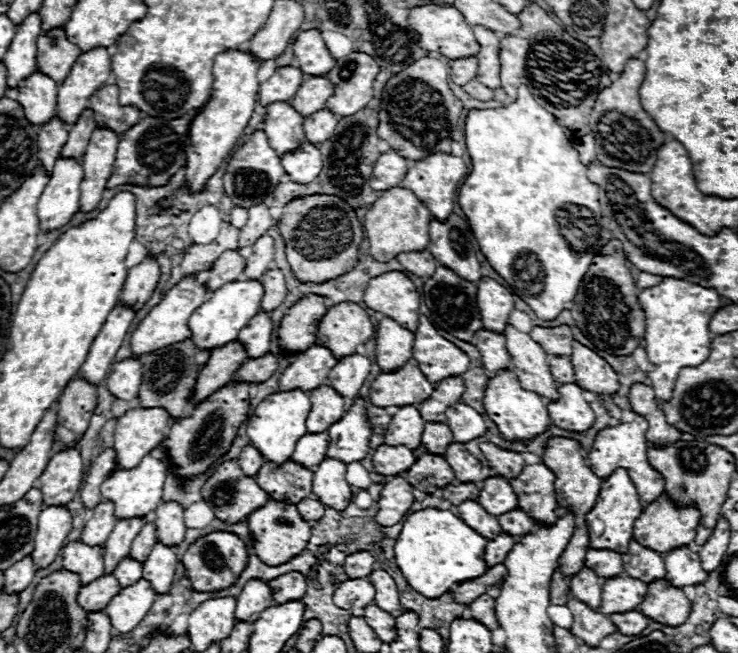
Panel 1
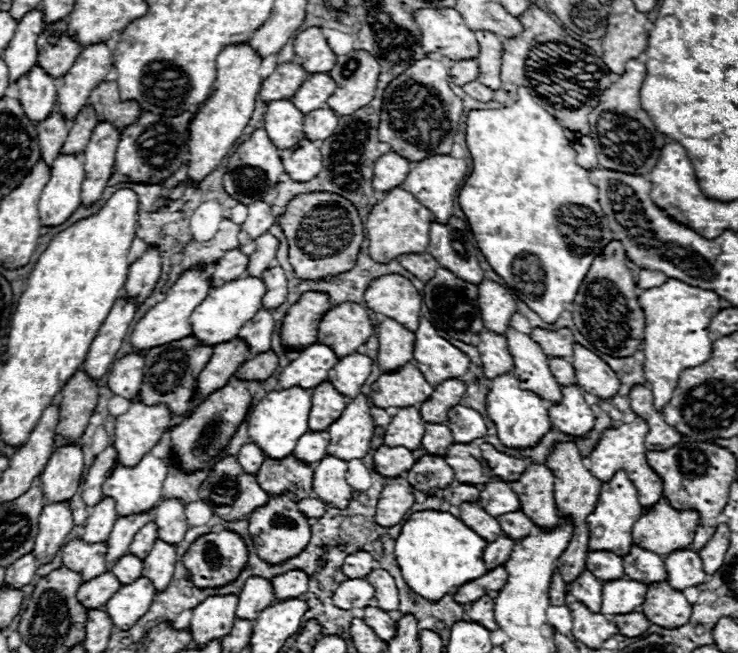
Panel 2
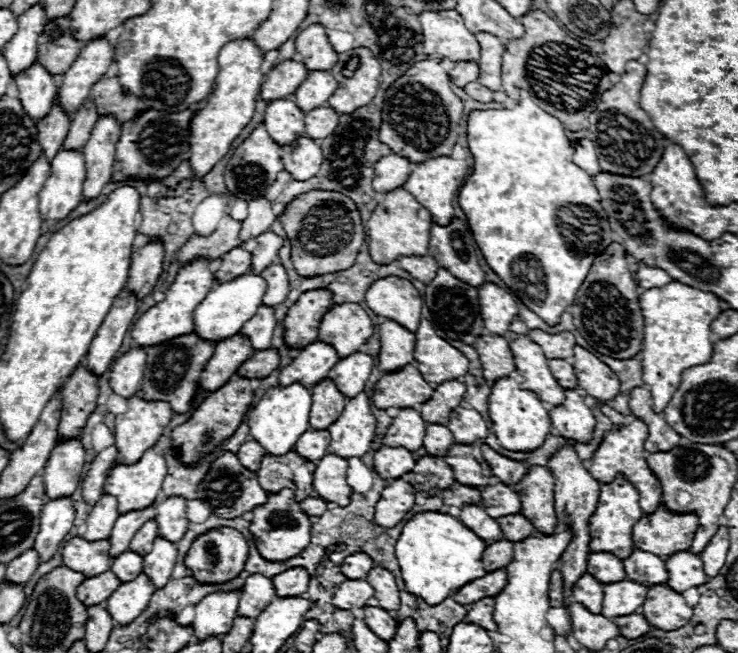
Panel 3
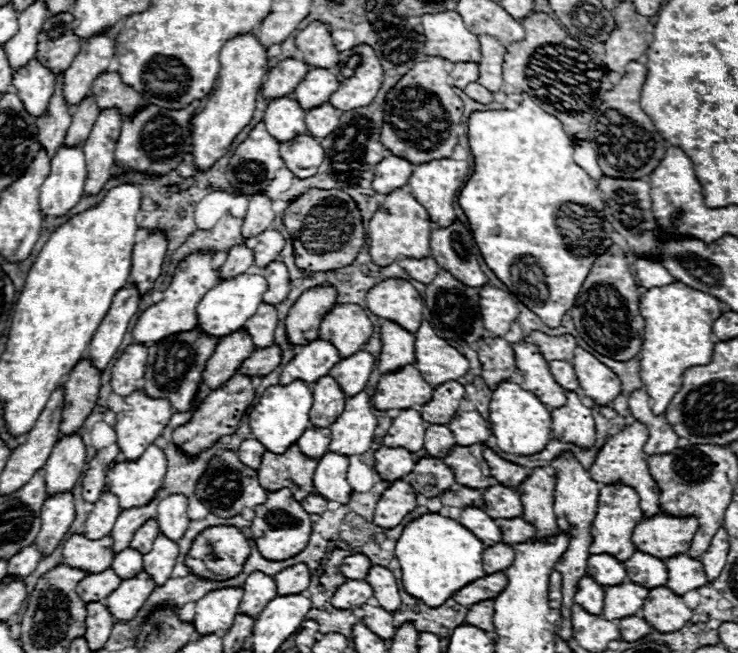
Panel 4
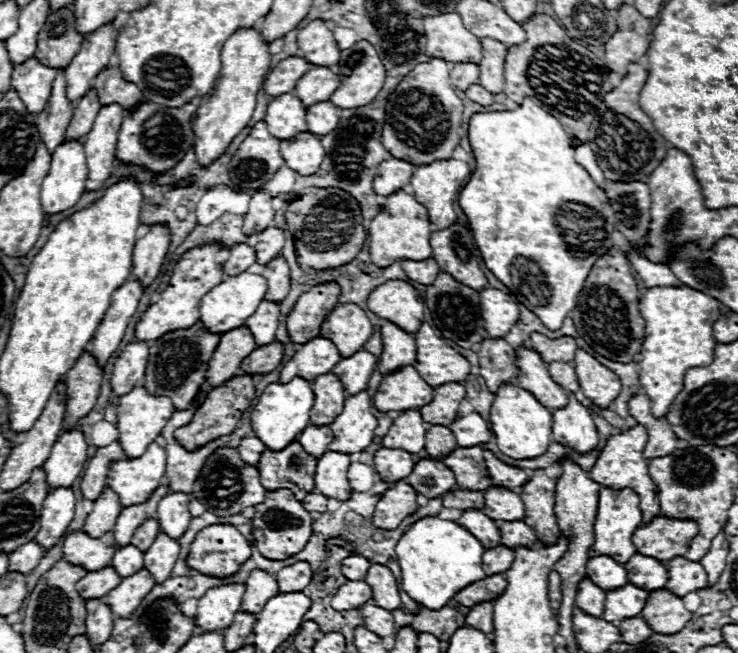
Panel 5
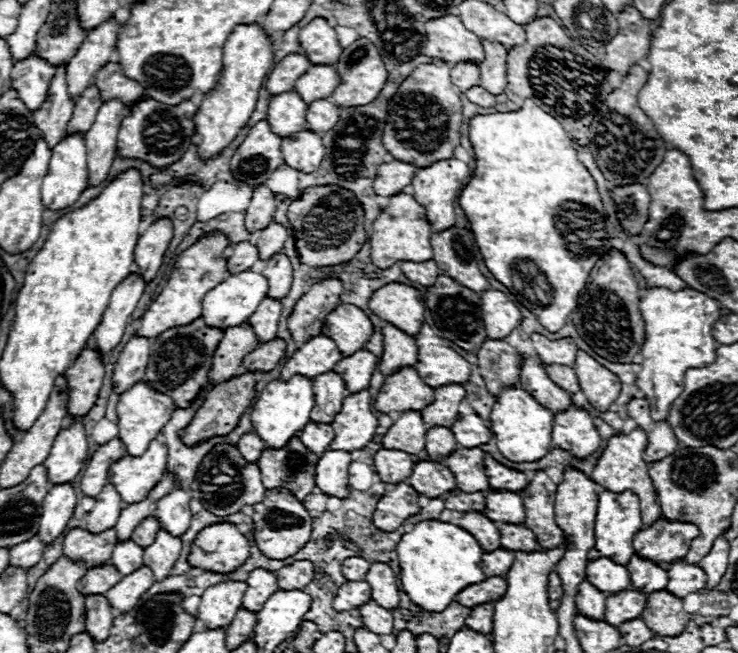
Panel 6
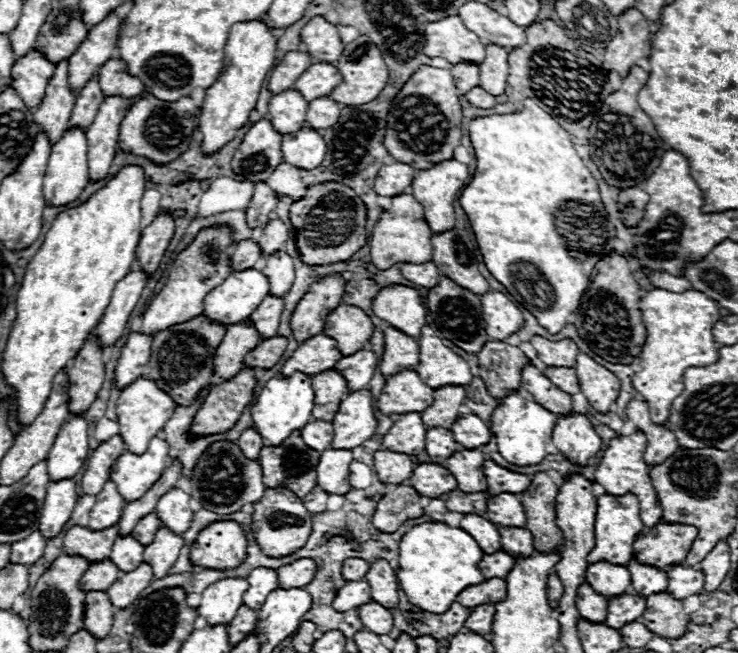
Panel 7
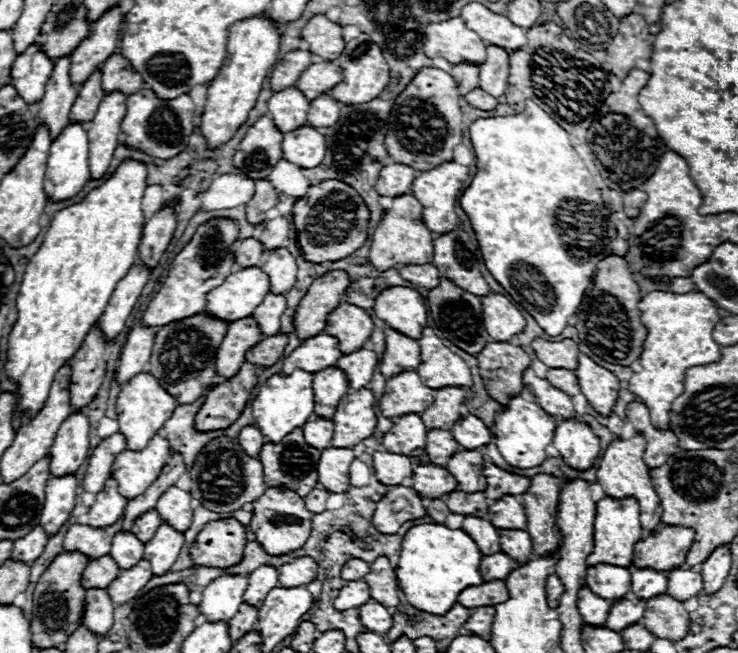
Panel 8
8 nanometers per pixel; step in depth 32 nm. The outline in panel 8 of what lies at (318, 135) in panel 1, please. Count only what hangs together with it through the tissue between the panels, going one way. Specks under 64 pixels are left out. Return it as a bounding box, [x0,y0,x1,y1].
[308,94,342,128]

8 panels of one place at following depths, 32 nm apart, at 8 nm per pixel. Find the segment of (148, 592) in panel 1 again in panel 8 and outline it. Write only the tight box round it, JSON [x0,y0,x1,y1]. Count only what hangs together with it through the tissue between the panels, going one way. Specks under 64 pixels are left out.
[106,560,152,604]

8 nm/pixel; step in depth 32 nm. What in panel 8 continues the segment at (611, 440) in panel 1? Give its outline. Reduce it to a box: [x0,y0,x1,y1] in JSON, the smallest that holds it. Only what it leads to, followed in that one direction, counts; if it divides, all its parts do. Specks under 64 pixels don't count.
[596,434,662,532]

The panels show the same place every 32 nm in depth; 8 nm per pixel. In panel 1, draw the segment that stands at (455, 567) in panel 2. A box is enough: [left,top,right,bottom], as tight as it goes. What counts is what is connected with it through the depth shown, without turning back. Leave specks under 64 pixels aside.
[396,508,486,598]

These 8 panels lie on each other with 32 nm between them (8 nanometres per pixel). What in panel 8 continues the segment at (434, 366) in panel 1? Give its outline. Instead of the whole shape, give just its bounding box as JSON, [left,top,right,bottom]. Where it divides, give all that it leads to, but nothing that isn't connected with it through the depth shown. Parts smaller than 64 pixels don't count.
[416,328,472,390]

